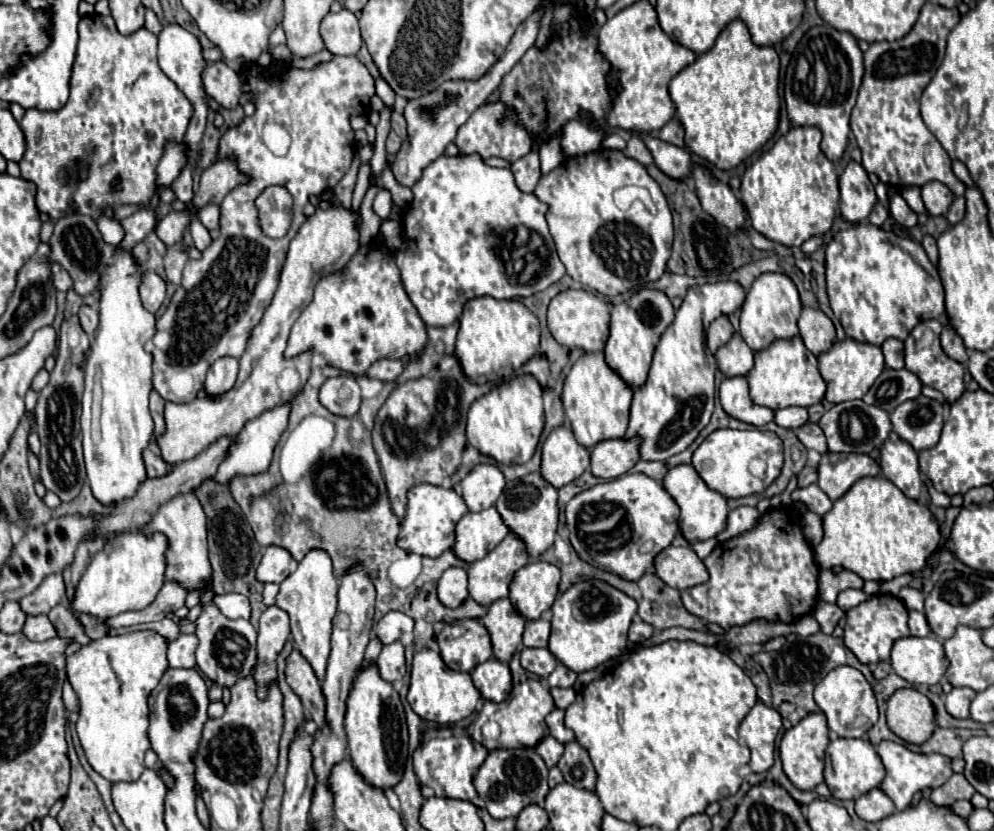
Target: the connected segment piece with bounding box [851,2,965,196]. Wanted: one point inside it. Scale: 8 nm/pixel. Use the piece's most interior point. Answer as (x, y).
(897, 147)

